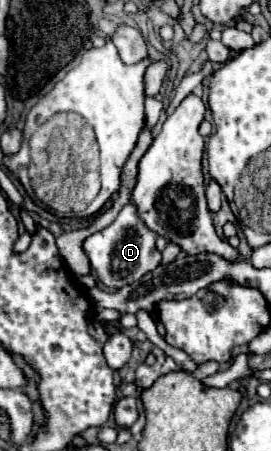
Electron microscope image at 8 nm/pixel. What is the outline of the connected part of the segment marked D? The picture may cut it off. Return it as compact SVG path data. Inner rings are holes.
M126 204L118 218L104 228L102 232L96 232L84 240L84 252L90 258L92 268L96 270L98 278L112 288L122 288L126 284L132 284L134 280L140 280L144 274L152 272L160 260L162 254L154 246L156 236L150 232L142 220L138 220L138 212L134 212L134 204Z

